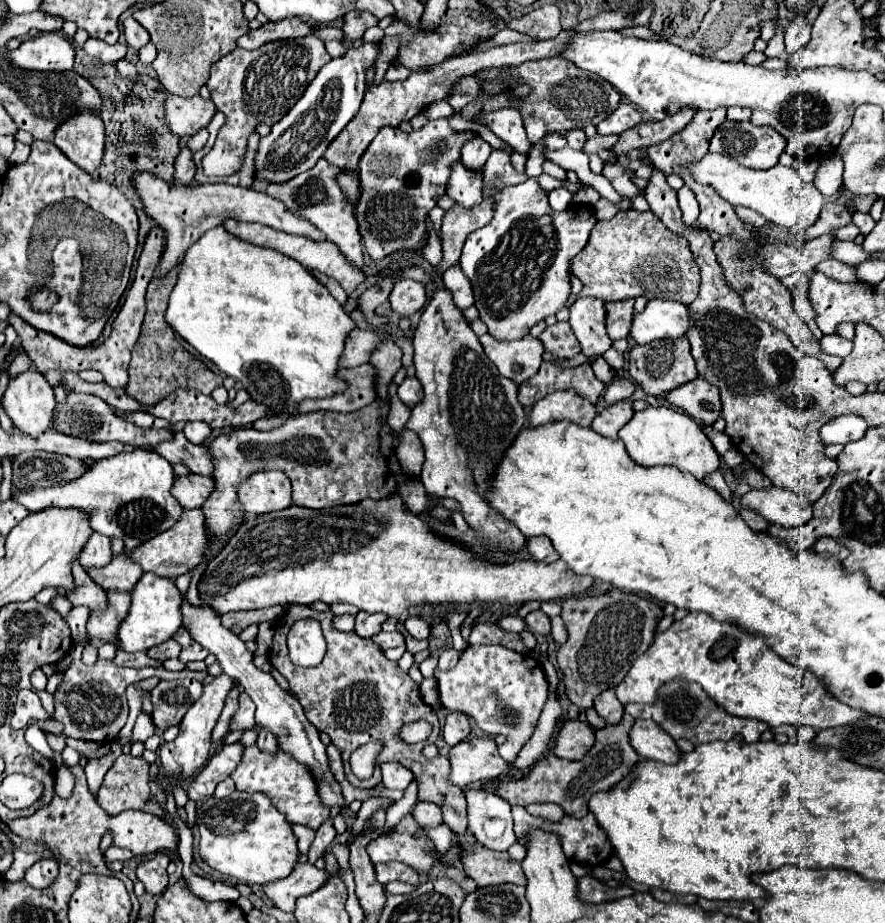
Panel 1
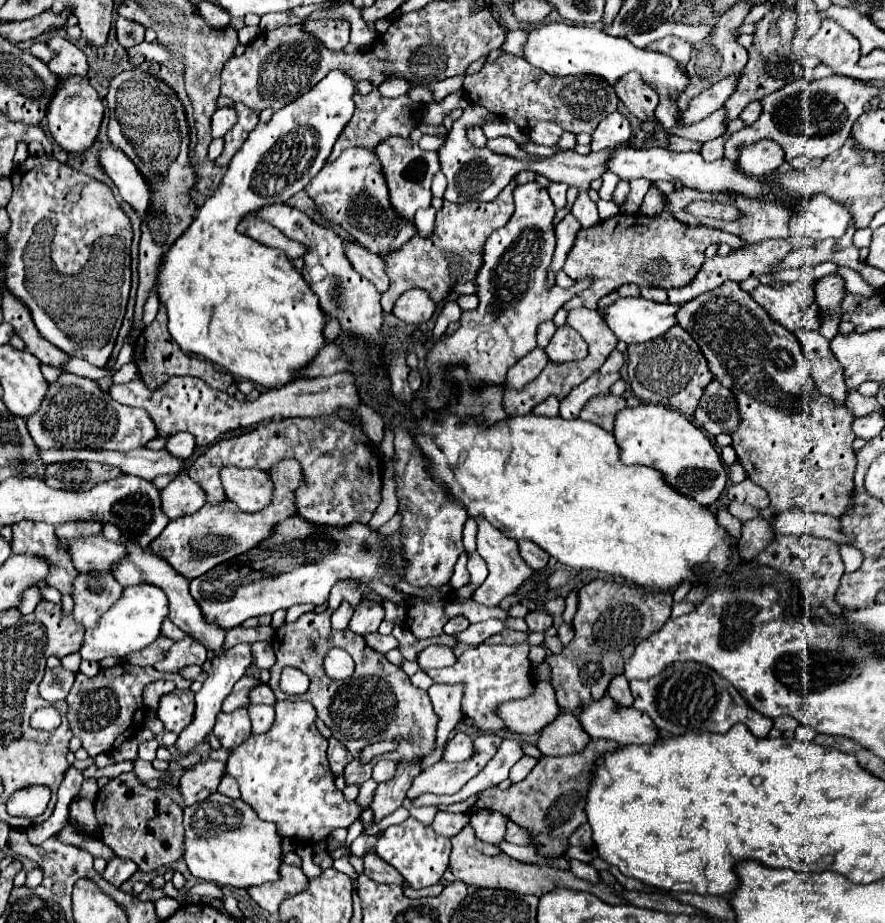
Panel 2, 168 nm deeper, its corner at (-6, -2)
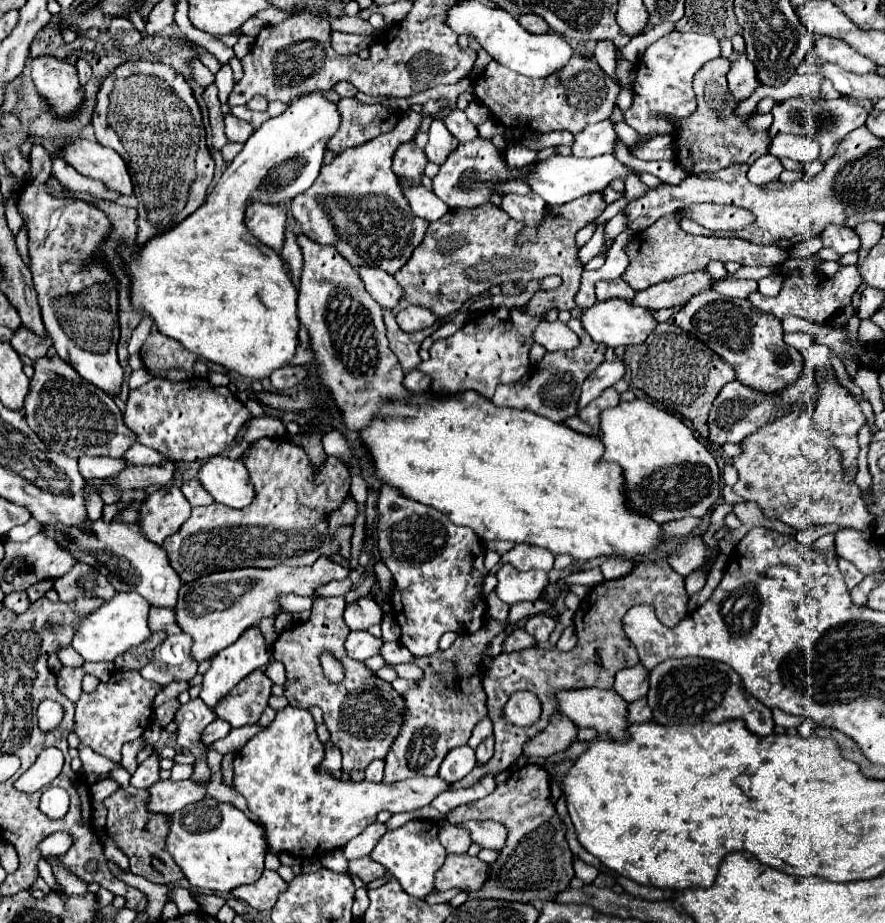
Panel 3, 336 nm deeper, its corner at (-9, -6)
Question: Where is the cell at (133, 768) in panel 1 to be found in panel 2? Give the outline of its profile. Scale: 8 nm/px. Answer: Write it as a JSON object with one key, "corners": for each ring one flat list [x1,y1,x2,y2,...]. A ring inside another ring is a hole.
{"corners":[[124,773,102,787,98,799,94,801,94,807,102,831,102,841,110,849,114,849,118,857,138,863,140,871,150,873,160,867,168,867,182,857,182,807,176,805,172,797,170,801,164,801,162,793,144,787,134,777,134,773]]}

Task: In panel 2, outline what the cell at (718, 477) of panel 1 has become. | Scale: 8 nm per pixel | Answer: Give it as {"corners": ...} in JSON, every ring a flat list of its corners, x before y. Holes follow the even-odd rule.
{"corners":[[721,509,718,511,717,522,730,534,733,543,737,544,741,537,742,522,733,517,728,509]]}

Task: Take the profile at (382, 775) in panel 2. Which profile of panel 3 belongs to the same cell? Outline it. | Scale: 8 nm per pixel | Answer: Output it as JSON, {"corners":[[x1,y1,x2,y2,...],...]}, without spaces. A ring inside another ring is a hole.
{"corners":[[373,761,365,771,365,779,371,783,381,783,383,781,383,769,385,769,385,761]]}

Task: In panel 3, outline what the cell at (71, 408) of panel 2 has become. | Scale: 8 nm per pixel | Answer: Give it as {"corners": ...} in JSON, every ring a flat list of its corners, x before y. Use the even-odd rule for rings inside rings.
{"corners":[[41,357,35,361,35,375,31,377,31,397,27,397,27,423,29,427,37,433,37,437,55,453,79,459,81,455,89,455,89,457,123,457,125,451,129,451,131,445,135,445,139,441,137,433,133,433,125,421,123,421,123,413,121,409,115,405,113,397,101,389,97,389,95,385,91,385,89,381,85,381,83,377,79,377,79,373,65,363,59,357]]}

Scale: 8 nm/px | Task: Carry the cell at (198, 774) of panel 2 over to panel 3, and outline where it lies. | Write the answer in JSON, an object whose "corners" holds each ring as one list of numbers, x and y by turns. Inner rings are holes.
{"corners":[[157,781,151,789,151,801,149,809,157,813,175,813,185,809,187,805,201,801,207,795,207,785,197,783,197,781]]}

